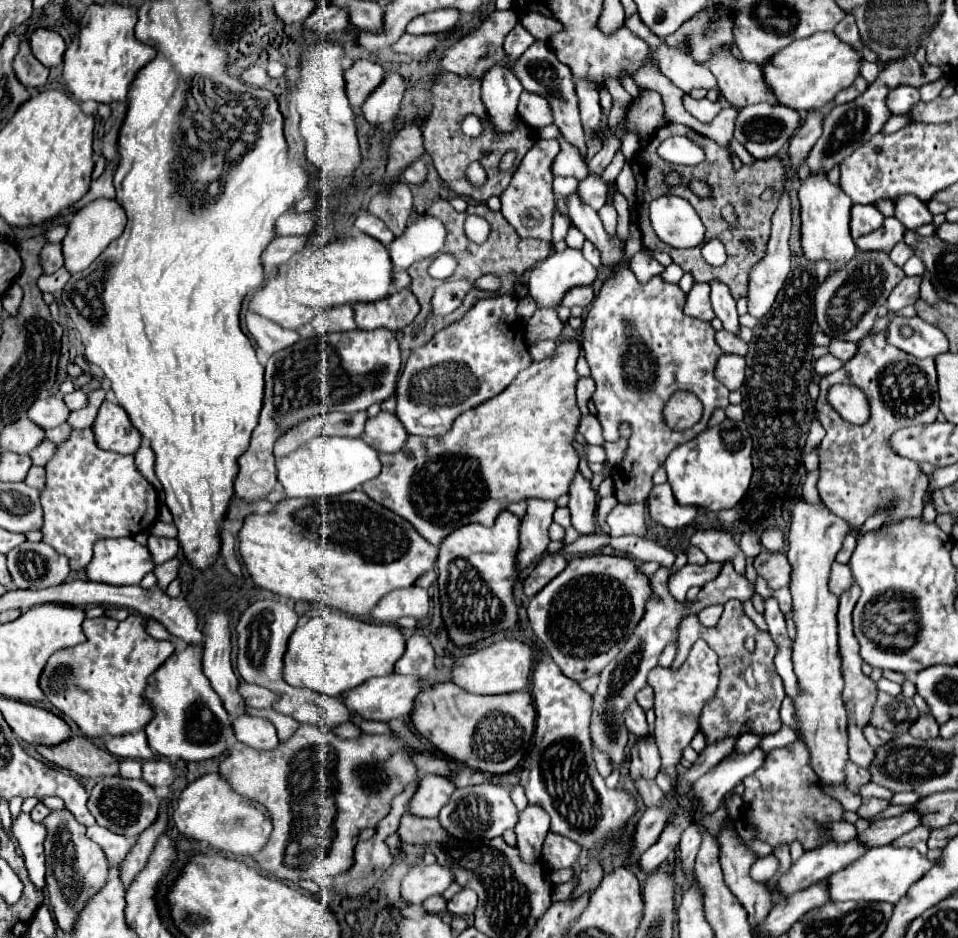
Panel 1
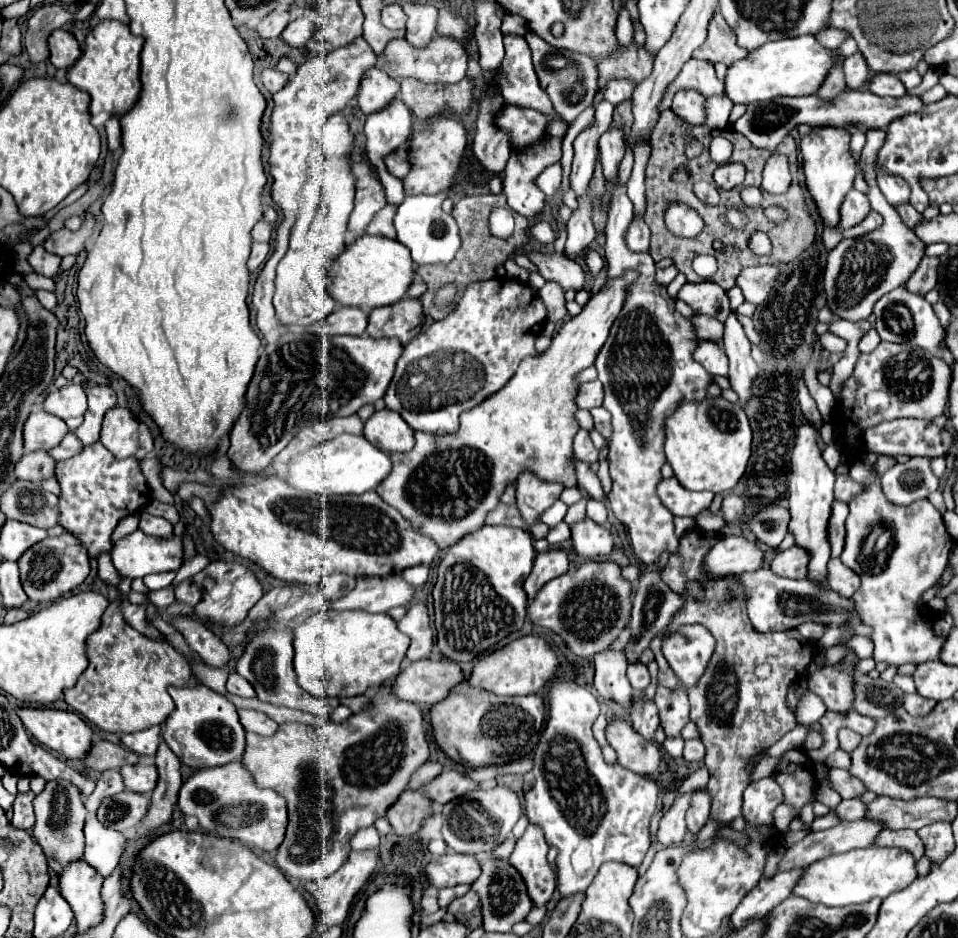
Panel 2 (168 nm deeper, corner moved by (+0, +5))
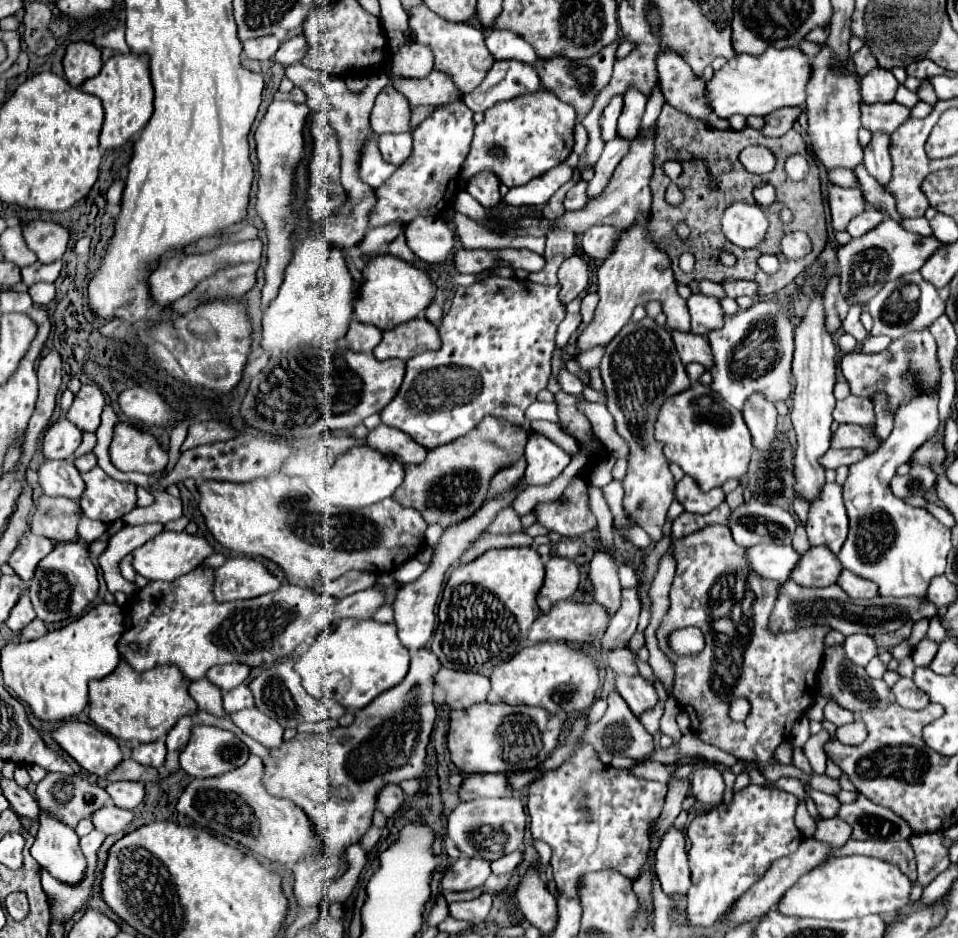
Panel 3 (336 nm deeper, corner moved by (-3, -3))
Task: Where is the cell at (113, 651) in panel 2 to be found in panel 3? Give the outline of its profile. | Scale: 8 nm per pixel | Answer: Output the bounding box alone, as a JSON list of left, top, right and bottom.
[89,658,197,742]

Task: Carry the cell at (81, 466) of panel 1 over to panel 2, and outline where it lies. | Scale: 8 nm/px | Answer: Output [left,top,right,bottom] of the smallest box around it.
[56,442,148,558]

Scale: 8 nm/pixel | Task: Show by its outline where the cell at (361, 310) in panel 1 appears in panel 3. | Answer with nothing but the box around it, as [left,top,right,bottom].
[373,316,441,362]

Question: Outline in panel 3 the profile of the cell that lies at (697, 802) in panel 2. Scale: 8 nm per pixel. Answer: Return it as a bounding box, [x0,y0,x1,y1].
[691,764,723,808]

